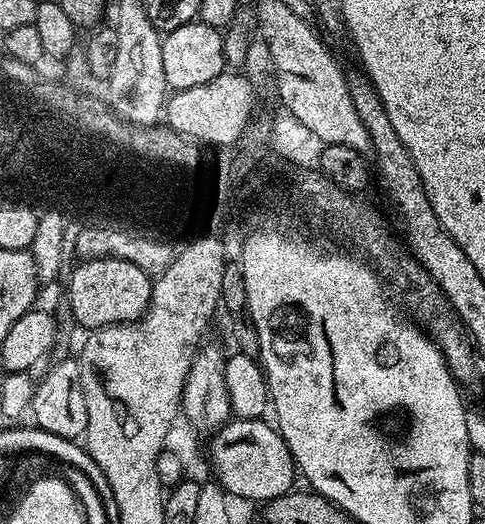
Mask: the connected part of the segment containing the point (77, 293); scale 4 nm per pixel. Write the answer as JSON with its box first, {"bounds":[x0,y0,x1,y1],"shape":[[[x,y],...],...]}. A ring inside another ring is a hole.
{"bounds":[66,258,151,328],"shape":[[[88,258],[77,263],[79,266],[70,274],[70,287],[66,298],[70,301],[70,310],[74,318],[85,328],[115,326],[121,322],[135,322],[146,311],[150,304],[151,275],[144,273],[136,264],[119,258]]]}

